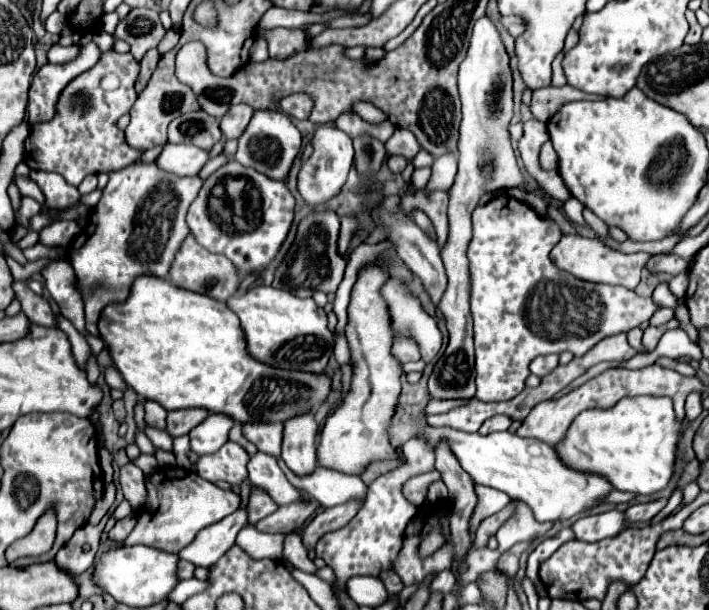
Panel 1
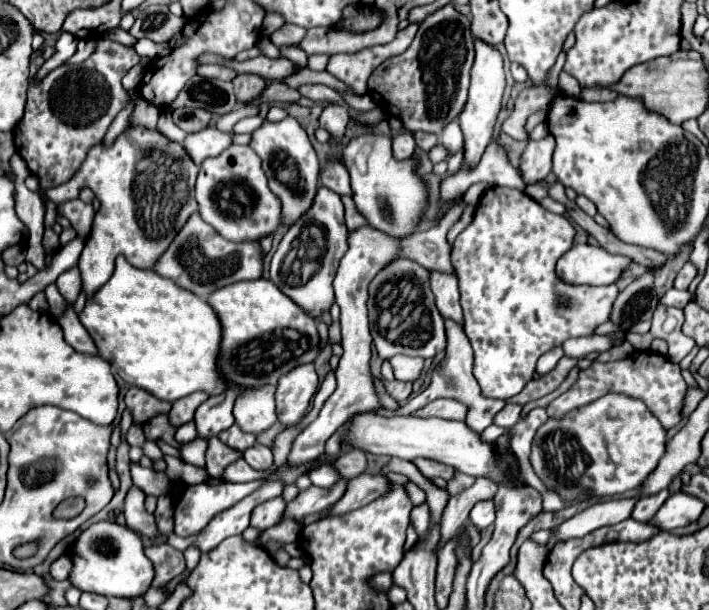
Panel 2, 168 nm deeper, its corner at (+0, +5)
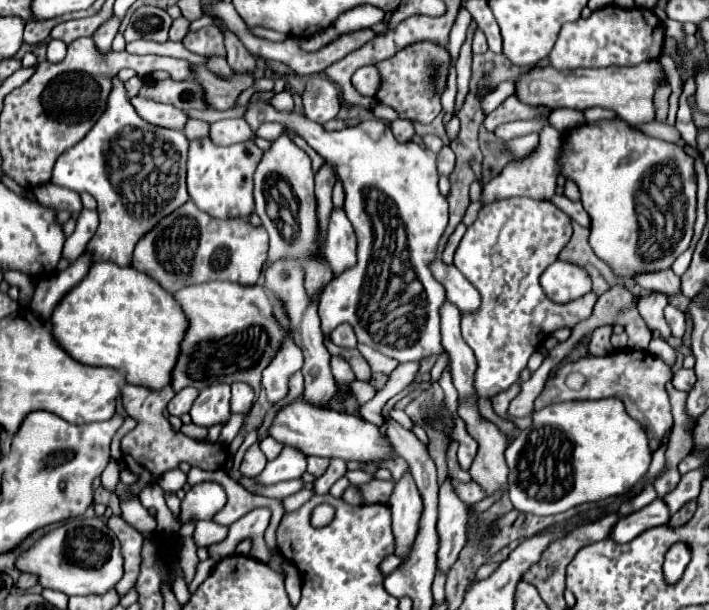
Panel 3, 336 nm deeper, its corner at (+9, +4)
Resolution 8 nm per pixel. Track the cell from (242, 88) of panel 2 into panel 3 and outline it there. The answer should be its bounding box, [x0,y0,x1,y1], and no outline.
[224,31,256,73]

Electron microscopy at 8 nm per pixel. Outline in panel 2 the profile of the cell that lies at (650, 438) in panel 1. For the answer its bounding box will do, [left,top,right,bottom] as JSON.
[529,394,663,502]

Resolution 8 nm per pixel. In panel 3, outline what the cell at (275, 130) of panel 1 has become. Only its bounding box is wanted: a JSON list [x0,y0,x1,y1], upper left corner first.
[254,135,332,293]

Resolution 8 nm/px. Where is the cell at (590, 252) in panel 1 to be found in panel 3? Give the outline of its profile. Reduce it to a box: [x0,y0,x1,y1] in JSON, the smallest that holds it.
[540,259,592,303]

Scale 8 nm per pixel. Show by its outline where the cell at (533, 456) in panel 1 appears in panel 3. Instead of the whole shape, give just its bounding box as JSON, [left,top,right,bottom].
[270,403,396,461]

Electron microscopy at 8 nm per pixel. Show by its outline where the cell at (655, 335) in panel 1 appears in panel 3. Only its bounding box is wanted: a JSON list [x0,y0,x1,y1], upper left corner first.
[638,293,672,341]

